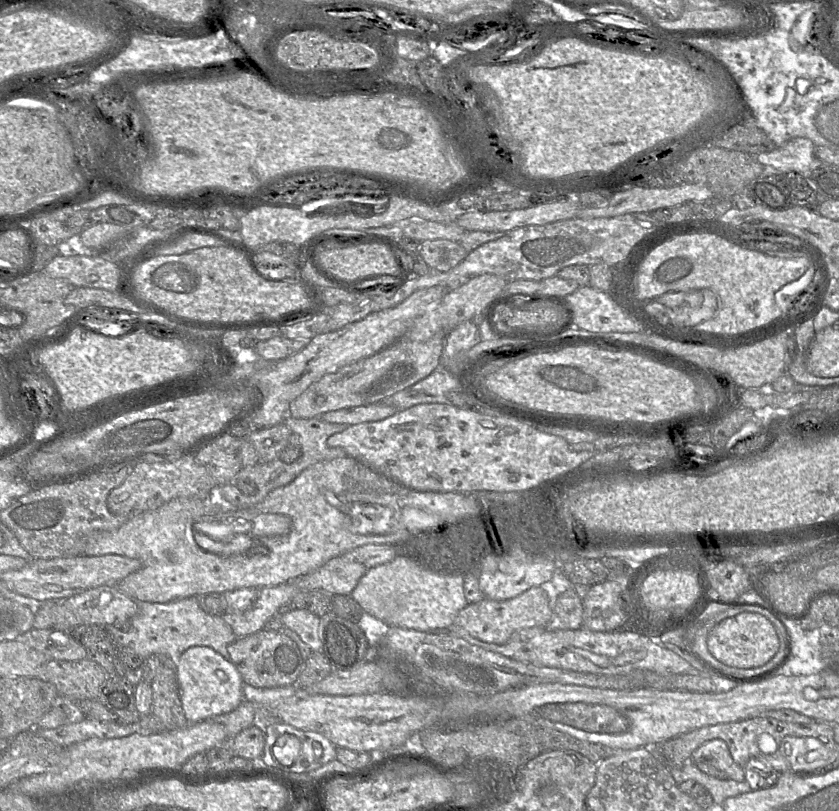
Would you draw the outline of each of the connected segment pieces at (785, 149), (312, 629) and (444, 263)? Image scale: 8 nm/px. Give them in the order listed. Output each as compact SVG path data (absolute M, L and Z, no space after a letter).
M805 137L793 138L770 152L756 155L757 161L768 170L811 175L823 164L814 155L815 144Z
M294 609L281 615L284 626L294 631L313 652L322 652L319 637L320 617L306 609Z
M446 239L425 240L422 242L420 255L431 268L448 272L461 263L469 254L459 243Z

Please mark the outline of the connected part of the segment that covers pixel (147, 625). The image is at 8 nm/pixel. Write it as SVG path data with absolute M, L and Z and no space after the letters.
M191 596L166 603L137 602L137 613L120 623L103 626L112 635L115 642L122 647L132 649L146 659L152 654L168 656L175 669L175 661L193 646L208 646L230 660L228 645L235 639L226 614L213 615L205 612L198 597Z

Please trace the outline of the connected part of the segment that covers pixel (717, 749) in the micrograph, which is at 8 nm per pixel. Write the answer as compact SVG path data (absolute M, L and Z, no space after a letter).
M721 739L705 742L693 752L691 759L696 766L698 763L709 763L724 771L727 779L745 781L744 767L735 762L728 745Z

